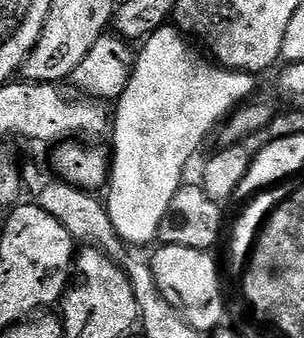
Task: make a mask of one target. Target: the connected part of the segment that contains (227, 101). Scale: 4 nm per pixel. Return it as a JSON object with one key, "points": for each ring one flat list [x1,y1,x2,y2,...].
{"points":[[169,24,158,28,158,32,154,32,149,38,144,39,139,47,138,53,135,55,132,63,132,76,126,88,120,93,118,101,114,106,114,123,110,132,112,138,112,146,110,145,110,177,106,187,106,205,108,215,114,224,114,228,118,232,118,236,123,242,127,242,129,247,141,248,147,242,156,242,160,237,160,225,166,216,166,208,170,208,170,202,174,200,174,196,180,191,181,186,185,185,184,169,192,162,192,157,200,150,200,145,208,138,208,133,212,129,219,127,237,108,245,105,249,101,248,98,256,90,257,79,250,74,244,74,241,70,227,70,225,66,217,64,215,61,209,60,207,57,200,58,200,54,188,42,189,39,175,25]]}

